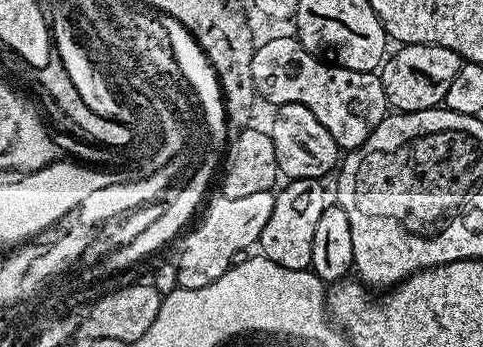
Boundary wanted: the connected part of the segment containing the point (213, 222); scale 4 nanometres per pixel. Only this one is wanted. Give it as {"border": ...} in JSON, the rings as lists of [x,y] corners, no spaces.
{"border":[[[273,190],[251,193],[248,197],[228,197],[221,193],[215,195],[210,204],[205,204],[201,212],[202,220],[194,228],[191,226],[180,239],[182,248],[178,251],[176,264],[178,286],[184,289],[204,289],[204,285],[212,285],[216,277],[229,269],[231,256],[235,252],[251,250],[261,240],[264,225],[268,225],[268,217],[272,215]]]}

